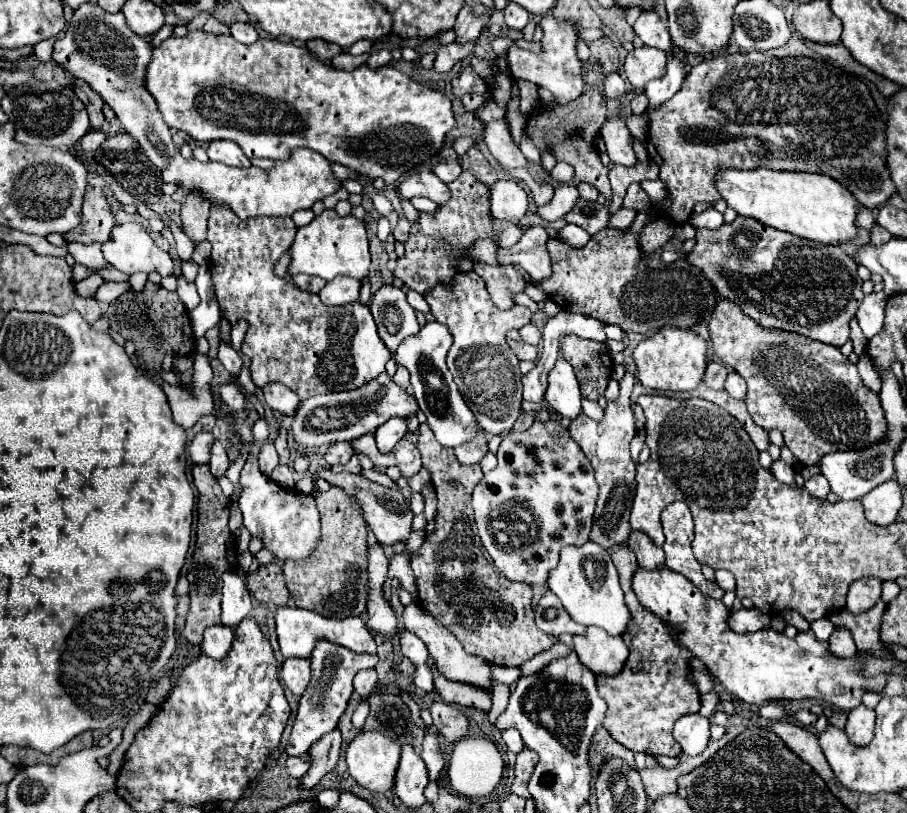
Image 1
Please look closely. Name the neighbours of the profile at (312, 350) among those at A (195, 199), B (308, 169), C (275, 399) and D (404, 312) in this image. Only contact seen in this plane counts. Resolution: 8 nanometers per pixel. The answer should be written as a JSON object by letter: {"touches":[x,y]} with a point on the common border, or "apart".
{"A":{"touches":[207,221]},"B":{"touches":[248,218]},"C":{"touches":[285,385]},"D":{"touches":[377,330]}}

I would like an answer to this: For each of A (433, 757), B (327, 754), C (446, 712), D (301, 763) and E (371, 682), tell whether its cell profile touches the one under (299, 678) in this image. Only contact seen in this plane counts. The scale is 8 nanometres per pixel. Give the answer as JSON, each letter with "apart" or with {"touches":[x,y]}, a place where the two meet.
{"A":"apart","B":"apart","C":"apart","D":"apart","E":"apart"}

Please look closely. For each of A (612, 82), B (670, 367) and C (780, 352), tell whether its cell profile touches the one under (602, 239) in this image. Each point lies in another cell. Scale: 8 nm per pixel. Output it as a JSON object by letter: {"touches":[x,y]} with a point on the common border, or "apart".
{"A":"apart","B":{"touches":[668,326]},"C":{"touches":[712,309]}}

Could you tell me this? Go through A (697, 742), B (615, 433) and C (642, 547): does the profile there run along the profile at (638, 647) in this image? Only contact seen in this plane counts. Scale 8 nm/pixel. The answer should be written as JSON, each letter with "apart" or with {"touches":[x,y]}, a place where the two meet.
{"A":{"touches":[672,730]},"B":{"touches":[617,544]},"C":{"touches":[634,552]}}

